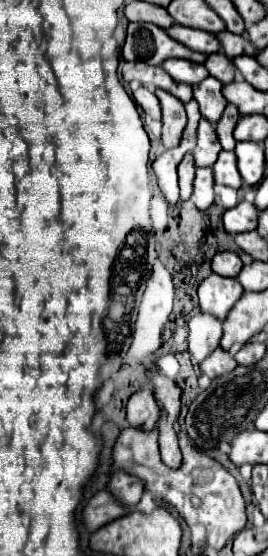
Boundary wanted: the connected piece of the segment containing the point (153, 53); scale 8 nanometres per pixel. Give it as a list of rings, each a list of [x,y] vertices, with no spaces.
[[[130,23],[126,33],[126,43],[122,49],[126,61],[144,61],[146,65],[160,65],[170,57],[188,59],[194,63],[204,63],[206,55],[188,49],[186,45],[168,37],[164,29],[154,23]]]

